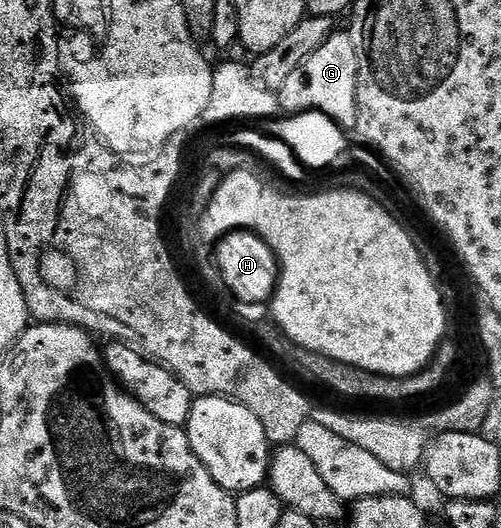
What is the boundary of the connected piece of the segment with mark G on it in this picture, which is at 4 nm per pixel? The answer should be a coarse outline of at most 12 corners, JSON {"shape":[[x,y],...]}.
{"shape":[[333,32],[277,90],[283,115],[358,124],[358,57]]}

